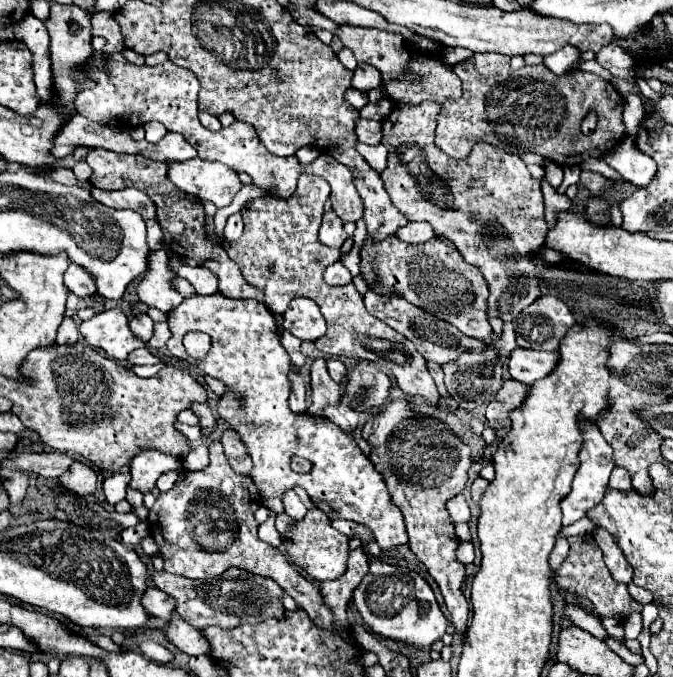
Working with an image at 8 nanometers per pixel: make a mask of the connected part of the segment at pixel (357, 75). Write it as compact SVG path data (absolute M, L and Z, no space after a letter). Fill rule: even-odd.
M359 64L357 70L353 72L351 86L353 86L355 90L369 92L369 90L381 86L381 74L379 74L373 66L369 66L369 64Z

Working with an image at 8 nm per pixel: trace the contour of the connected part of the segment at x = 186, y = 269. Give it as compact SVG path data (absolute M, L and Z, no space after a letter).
M171 255L171 266L181 278L187 278L193 284L197 294L213 294L219 290L219 280L209 272L209 268L191 268L187 264L181 264L174 255Z

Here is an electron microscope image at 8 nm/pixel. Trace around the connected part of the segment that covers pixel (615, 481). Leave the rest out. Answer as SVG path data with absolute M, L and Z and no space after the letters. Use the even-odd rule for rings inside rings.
M613 468L611 472L611 480L609 480L609 488L615 490L631 490L631 476L625 468Z

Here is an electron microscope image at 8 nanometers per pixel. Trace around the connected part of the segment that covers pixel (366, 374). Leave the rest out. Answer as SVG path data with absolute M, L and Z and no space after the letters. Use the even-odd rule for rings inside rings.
M363 360L355 368L351 368L341 402L337 406L325 408L323 414L343 432L353 434L361 410L371 408L373 404L383 404L389 398L389 390L391 390L391 378L381 368L377 368L377 364Z

